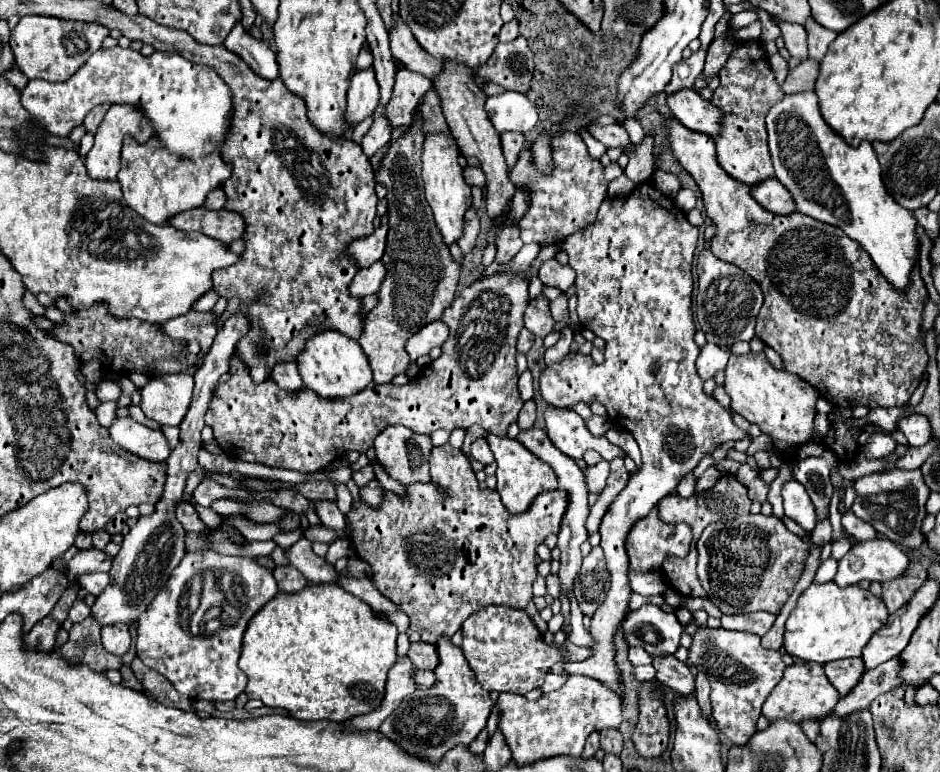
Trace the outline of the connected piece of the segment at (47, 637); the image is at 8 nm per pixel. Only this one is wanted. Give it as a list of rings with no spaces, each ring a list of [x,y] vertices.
[[[45,616],[41,622],[33,626],[29,634],[25,634],[23,642],[27,650],[53,650],[55,648],[55,634],[59,630],[59,622],[55,622],[51,616]]]

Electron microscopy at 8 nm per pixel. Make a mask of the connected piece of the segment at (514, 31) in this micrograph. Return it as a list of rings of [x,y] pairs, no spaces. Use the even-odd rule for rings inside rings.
[[[511,20],[511,22],[503,24],[503,28],[501,28],[501,34],[499,34],[499,40],[501,40],[501,42],[515,40],[515,38],[519,36],[519,28],[517,28],[517,26],[519,26],[519,24],[517,24],[515,20]]]

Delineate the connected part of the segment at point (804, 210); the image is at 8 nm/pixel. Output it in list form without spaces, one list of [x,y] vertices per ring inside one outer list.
[[[815,92],[785,96],[781,102],[777,102],[777,106],[773,106],[767,114],[767,132],[775,178],[791,192],[797,204],[797,212],[841,228],[849,238],[857,240],[863,246],[863,250],[873,258],[879,272],[895,286],[895,290],[903,290],[909,284],[909,272],[919,252],[919,240],[915,232],[917,222],[913,218],[913,212],[901,208],[887,194],[885,184],[881,180],[881,166],[871,142],[863,140],[857,148],[845,144],[845,140],[837,132],[833,132],[833,128],[827,126]]]

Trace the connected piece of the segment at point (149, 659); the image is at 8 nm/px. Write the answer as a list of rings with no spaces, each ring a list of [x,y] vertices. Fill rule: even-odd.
[[[213,550],[185,554],[149,608],[135,620],[137,656],[145,666],[171,680],[179,694],[191,700],[237,700],[237,696],[245,692],[247,686],[247,676],[237,666],[243,632],[249,618],[261,610],[277,590],[279,588],[273,572],[257,564],[253,558],[223,556]],[[207,570],[217,570],[221,572],[219,576],[227,572],[227,590],[225,582],[215,582],[223,592],[227,592],[227,602],[201,606],[205,582],[205,576],[201,572]]]

